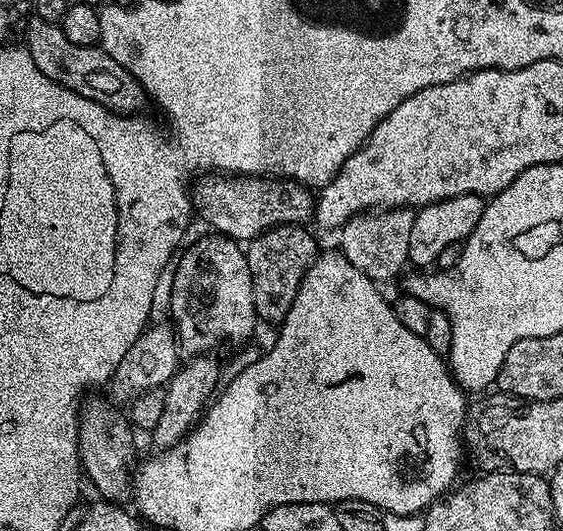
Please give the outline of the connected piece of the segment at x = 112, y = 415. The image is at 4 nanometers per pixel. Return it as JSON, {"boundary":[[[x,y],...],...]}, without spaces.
{"boundary":[[[91,395],[83,399],[78,413],[78,459],[87,481],[92,482],[101,499],[120,496],[126,490],[126,462],[130,458],[130,421],[121,407],[112,406],[109,399]]]}

